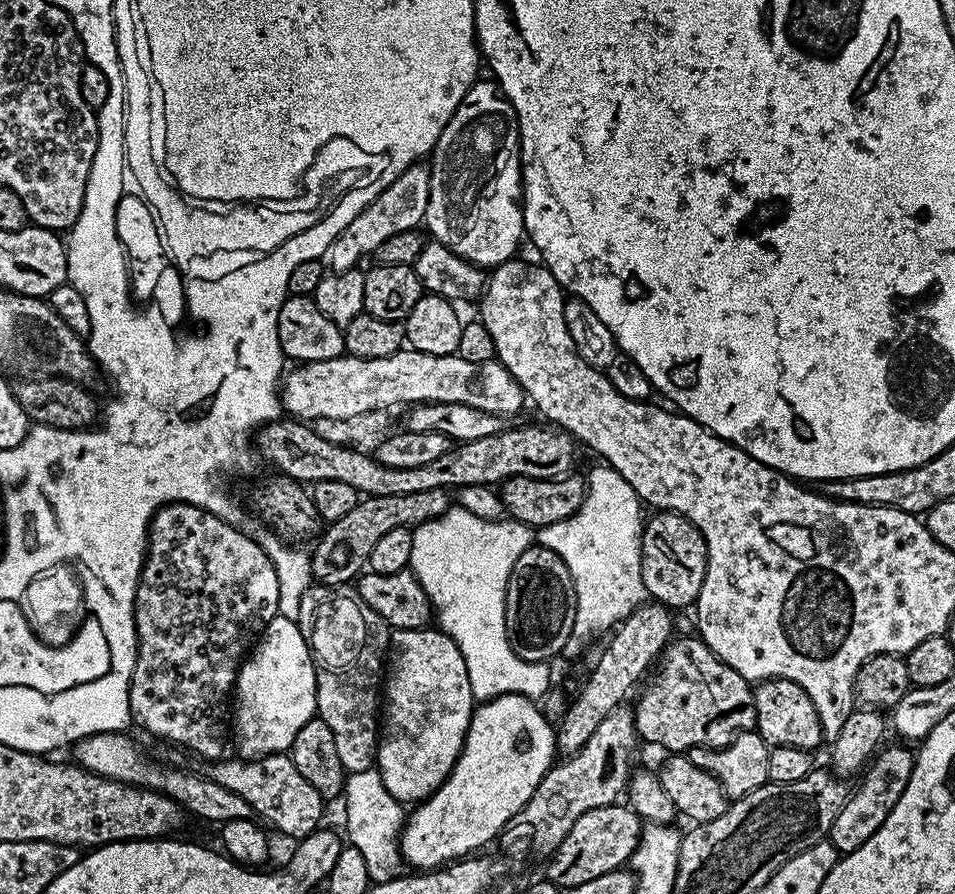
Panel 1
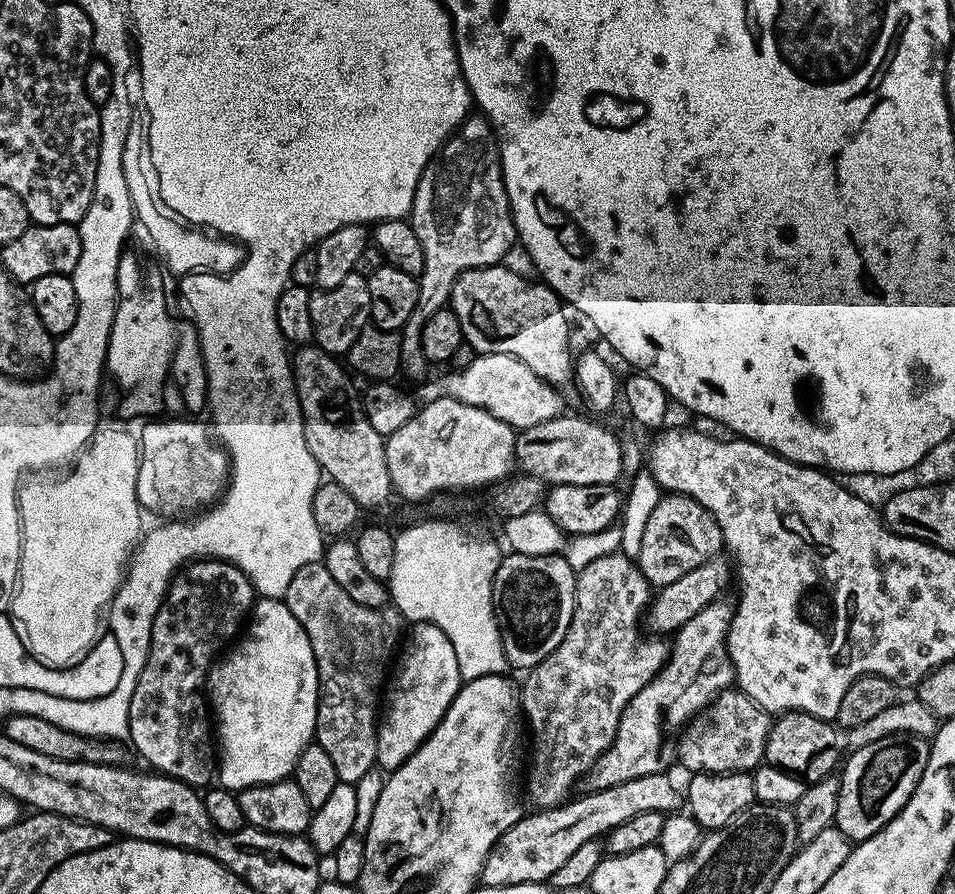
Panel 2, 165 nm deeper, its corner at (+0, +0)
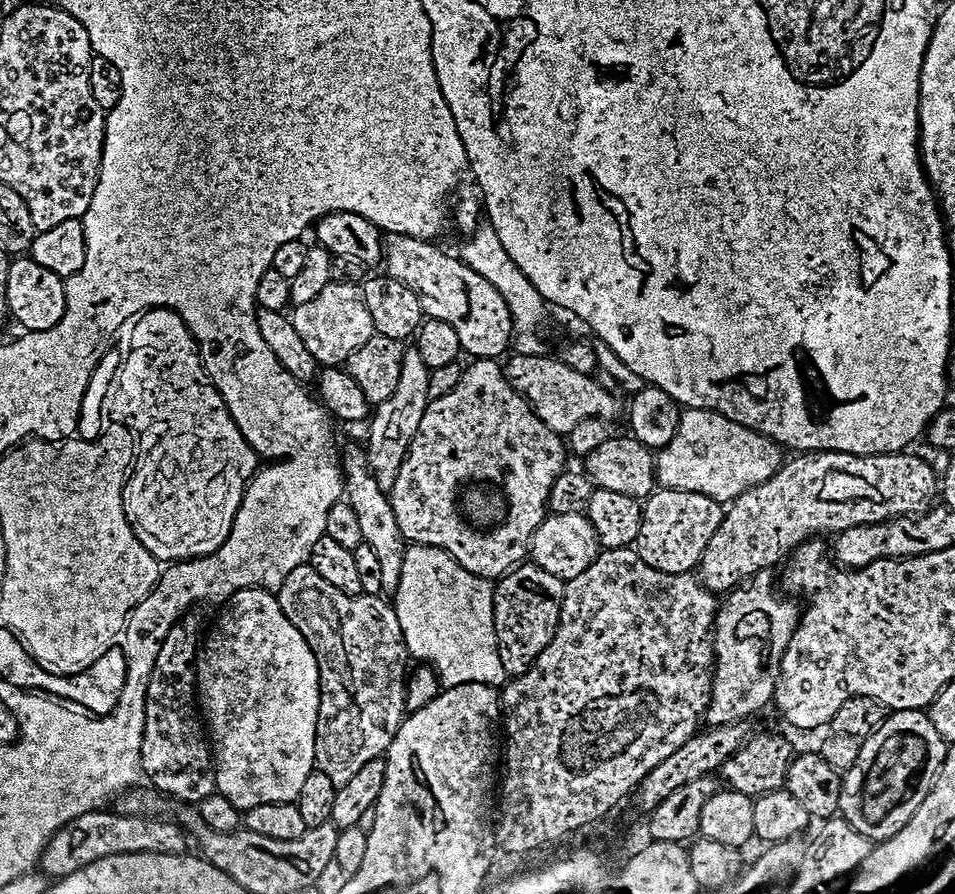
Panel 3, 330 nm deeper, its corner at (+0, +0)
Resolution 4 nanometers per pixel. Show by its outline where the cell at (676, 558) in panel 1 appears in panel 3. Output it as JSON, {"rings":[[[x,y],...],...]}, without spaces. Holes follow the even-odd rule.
{"rings":[[[657,487],[642,507],[642,530],[638,530],[634,545],[636,553],[642,562],[670,574],[691,573],[699,565],[706,542],[710,542],[725,514],[722,504],[706,494],[664,487]]]}

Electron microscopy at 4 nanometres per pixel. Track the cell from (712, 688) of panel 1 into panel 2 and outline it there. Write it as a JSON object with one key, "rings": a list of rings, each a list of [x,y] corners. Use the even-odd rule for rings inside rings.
{"rings":[[[738,688],[725,689],[712,701],[706,710],[707,722],[693,721],[687,725],[676,740],[677,763],[682,764],[687,773],[729,771],[755,771],[763,763],[765,740],[771,728],[771,715],[763,708],[756,706],[752,699]]]}

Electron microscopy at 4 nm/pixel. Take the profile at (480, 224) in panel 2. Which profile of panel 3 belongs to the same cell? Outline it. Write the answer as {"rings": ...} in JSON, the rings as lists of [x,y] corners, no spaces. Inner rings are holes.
{"rings":[[[415,350],[405,351],[402,358],[402,374],[398,374],[398,387],[394,394],[386,398],[386,402],[375,405],[370,416],[368,428],[368,465],[372,467],[372,477],[386,490],[394,486],[394,478],[406,458],[406,450],[418,434],[418,422],[422,422],[422,414],[428,408],[428,374],[430,369],[422,362],[422,354]]]}

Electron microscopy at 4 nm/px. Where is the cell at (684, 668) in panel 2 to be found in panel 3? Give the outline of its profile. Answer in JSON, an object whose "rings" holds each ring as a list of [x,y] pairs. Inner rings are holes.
{"rings":[[[763,568],[748,577],[747,580],[733,588],[719,601],[716,609],[716,622],[712,625],[712,654],[714,667],[712,670],[712,693],[708,699],[708,708],[702,720],[709,728],[739,724],[747,721],[747,716],[760,712],[773,703],[776,694],[776,683],[780,673],[782,654],[800,623],[801,609],[791,604],[791,599],[780,601],[781,593],[778,584],[772,581],[773,569]]]}

